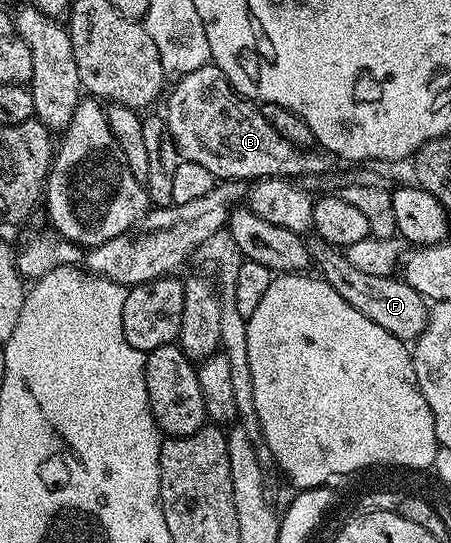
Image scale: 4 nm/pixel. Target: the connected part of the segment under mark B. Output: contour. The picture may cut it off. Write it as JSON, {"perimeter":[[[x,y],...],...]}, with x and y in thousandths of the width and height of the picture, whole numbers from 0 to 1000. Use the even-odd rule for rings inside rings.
{"perimeter":[[[472,114],[395,142],[388,164],[368,179],[366,219],[399,295],[455,306],[479,333],[583,331],[590,324],[670,328],[714,324],[736,315],[734,282],[698,273],[661,273],[623,254],[585,217],[581,204],[548,179],[523,169],[499,136]]]}

